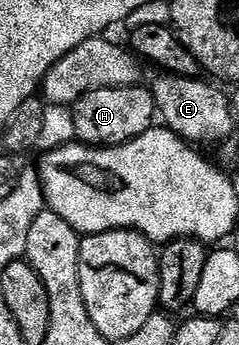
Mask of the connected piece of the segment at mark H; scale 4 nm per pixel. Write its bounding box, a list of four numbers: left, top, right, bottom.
[70,84,157,146]

